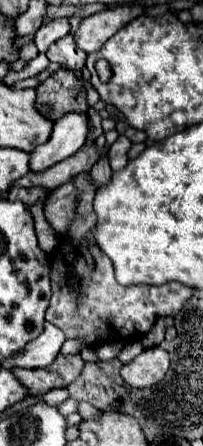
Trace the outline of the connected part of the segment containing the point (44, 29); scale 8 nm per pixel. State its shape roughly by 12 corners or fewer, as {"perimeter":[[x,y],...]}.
{"perimeter":[[57,18],[35,32],[39,52],[71,32],[69,18]]}

